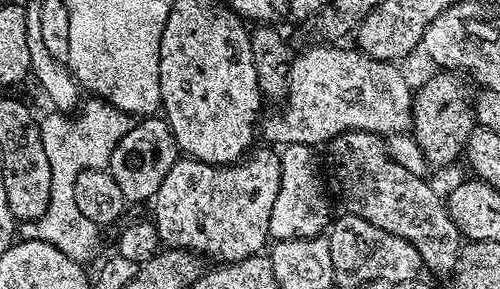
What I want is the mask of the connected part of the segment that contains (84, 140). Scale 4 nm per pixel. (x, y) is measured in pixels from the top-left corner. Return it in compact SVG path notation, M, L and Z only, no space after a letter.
M95 97L85 98L73 115L51 114L39 120L42 149L46 149L46 157L50 160L50 201L42 217L32 223L19 224L18 235L21 240L46 241L46 245L62 249L62 253L66 253L66 257L70 257L75 263L88 265L100 247L102 231L94 225L94 221L89 221L78 210L74 201L76 182L84 171L102 171L107 168L118 141L126 137L126 133L130 133L134 119L105 99Z

